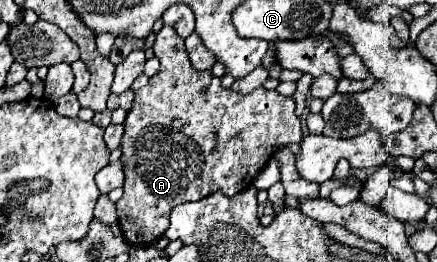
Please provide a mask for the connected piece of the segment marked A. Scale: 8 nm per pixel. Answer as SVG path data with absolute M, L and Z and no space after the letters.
M163 26L153 44L155 56L161 62L161 72L149 78L149 84L135 92L135 104L125 120L125 140L121 144L125 166L125 194L117 202L117 216L123 238L131 246L147 246L165 234L169 228L169 212L183 202L195 202L211 192L233 196L249 188L255 174L267 164L279 148L291 142L301 142L303 132L295 116L295 100L281 96L277 90L257 88L253 94L239 94L221 86L221 78L209 70L195 70L185 50L185 40L171 28Z

